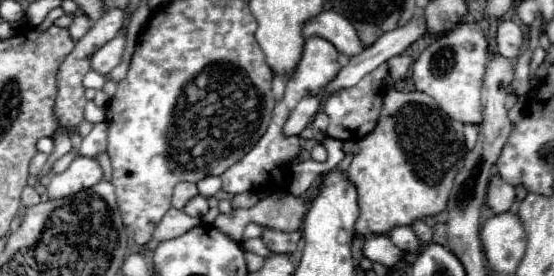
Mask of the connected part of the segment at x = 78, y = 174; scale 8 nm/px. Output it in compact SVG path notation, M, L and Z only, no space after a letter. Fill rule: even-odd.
M76 157L72 165L58 175L52 175L48 185L48 199L70 197L82 189L96 185L102 179L102 167L90 157Z

